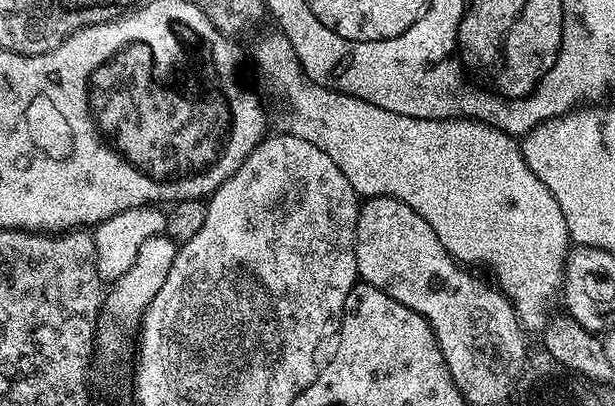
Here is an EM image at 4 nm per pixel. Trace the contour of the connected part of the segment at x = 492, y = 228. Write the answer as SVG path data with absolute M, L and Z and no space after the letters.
M271 31L266 33L254 45L254 61L258 64L258 73L262 76L262 81L266 84L268 92L274 96L274 113L272 109L272 125L278 133L291 133L296 139L304 139L312 143L312 147L320 147L336 167L344 174L344 179L352 183L352 187L358 192L359 198L369 199L372 197L395 197L397 201L403 201L416 215L420 215L436 231L436 239L444 243L444 247L454 256L454 260L466 267L475 267L474 265L483 265L496 282L497 288L514 305L514 310L518 313L518 320L522 322L523 330L530 335L541 334L546 328L548 318L551 316L550 304L559 300L562 292L562 272L566 266L566 254L571 248L572 242L568 235L568 227L564 223L564 211L560 211L560 203L552 199L552 191L536 179L532 167L524 163L521 144L509 133L502 129L497 129L487 124L485 120L467 121L459 119L456 121L437 121L436 119L412 119L408 115L396 115L396 111L384 111L384 107L376 107L376 103L368 103L364 99L356 99L347 93L338 93L334 89L325 89L317 85L300 67L300 59L296 59L296 51L292 51L292 43L284 34Z

